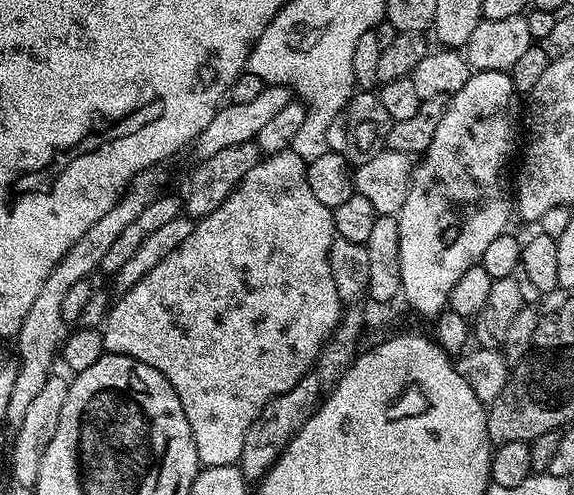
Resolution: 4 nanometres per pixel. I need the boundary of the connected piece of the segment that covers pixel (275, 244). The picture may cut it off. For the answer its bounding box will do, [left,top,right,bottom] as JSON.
[101,149,345,467]

